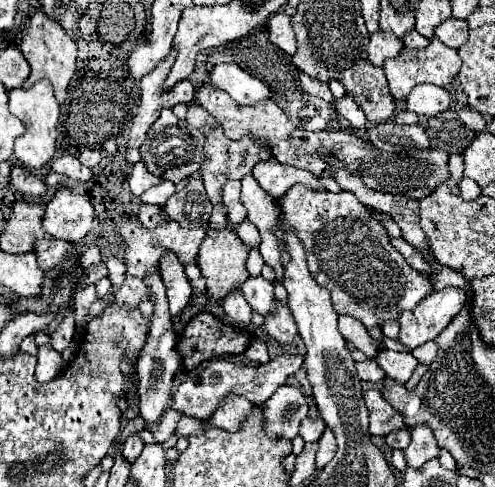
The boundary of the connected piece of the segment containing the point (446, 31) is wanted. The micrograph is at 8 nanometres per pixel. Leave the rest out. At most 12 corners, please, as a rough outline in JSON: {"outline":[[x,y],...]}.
{"outline":[[453,17],[435,29],[435,37],[451,49],[467,41],[467,21]]}

